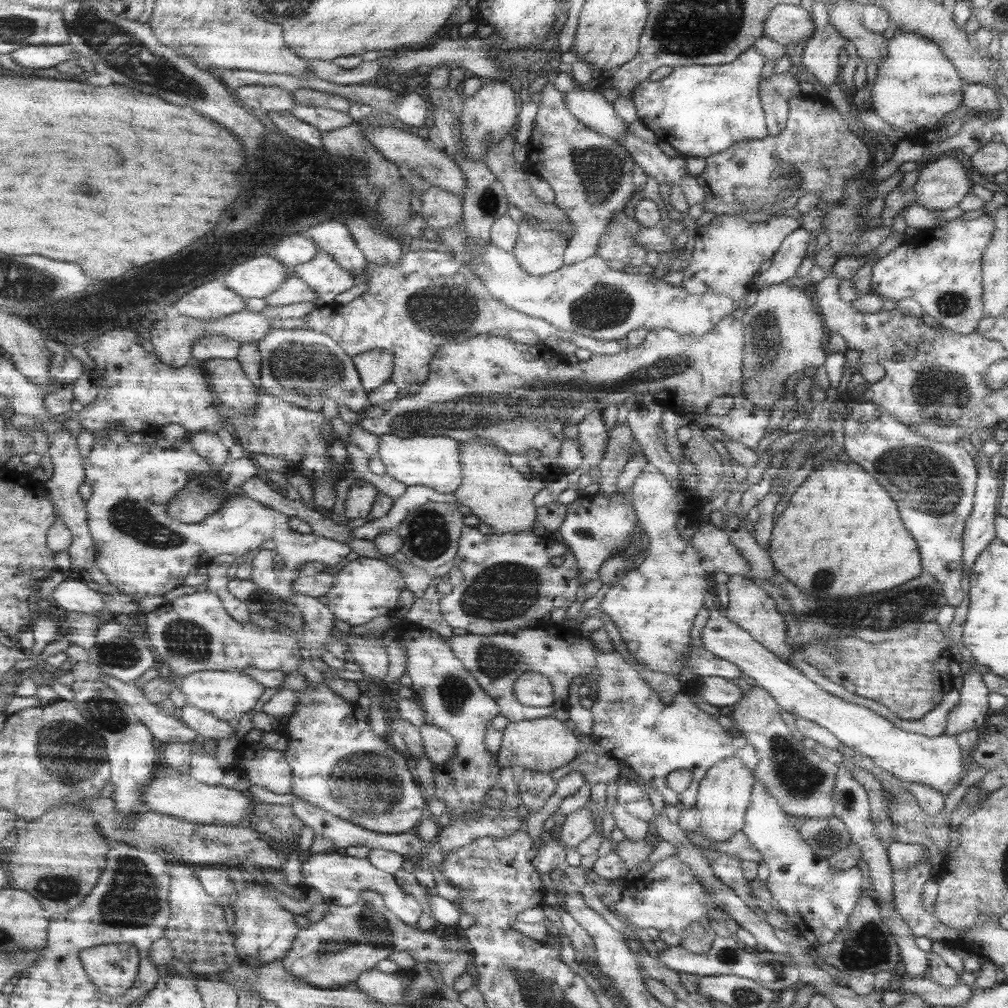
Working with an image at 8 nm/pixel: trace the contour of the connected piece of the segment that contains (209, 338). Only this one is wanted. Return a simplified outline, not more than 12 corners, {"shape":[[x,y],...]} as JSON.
{"shape":[[207,334],[196,341],[200,361],[234,360],[242,345],[229,336]]}

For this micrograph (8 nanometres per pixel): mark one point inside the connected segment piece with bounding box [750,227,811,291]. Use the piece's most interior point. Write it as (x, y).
(792, 252)

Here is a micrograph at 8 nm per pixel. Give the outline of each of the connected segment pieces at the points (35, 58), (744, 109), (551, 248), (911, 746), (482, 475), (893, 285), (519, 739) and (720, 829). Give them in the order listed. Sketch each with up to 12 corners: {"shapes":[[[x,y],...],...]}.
{"shapes":[[[32,45],[14,52],[28,68],[74,60],[73,46]],[[765,58],[673,67],[630,94],[680,157],[768,135]],[[521,222],[511,252],[534,276],[562,267],[569,242]],[[718,608],[700,638],[784,710],[945,797],[957,736],[904,731],[824,691]],[[489,440],[462,444],[454,492],[494,534],[531,532],[530,480]],[[992,214],[921,229],[871,268],[884,300],[913,298],[956,334],[983,319]],[[554,718],[509,723],[498,763],[537,773],[566,767],[579,738]],[[736,757],[711,766],[693,806],[698,834],[742,831],[753,770]]]}

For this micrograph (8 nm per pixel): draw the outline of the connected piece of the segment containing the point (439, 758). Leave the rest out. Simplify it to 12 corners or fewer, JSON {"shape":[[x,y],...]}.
{"shape":[[430,724],[422,727],[426,756],[446,764],[457,755],[458,740]]}

